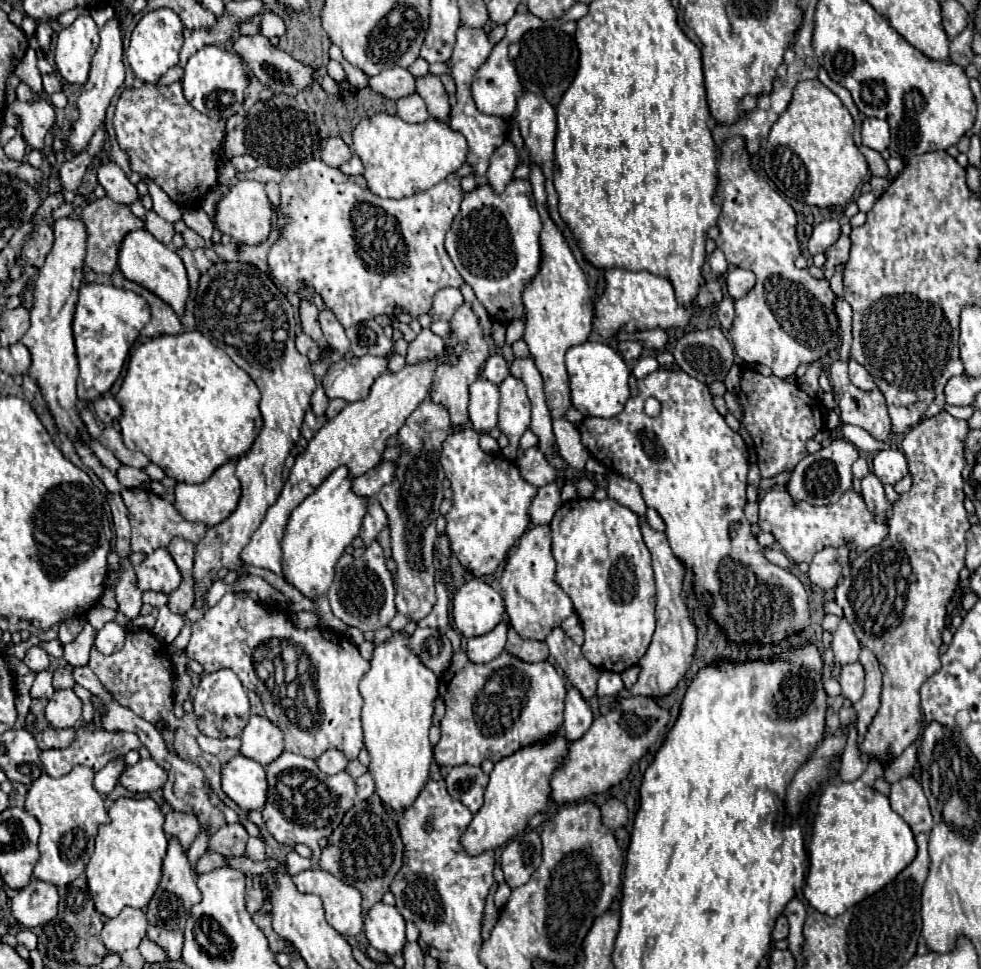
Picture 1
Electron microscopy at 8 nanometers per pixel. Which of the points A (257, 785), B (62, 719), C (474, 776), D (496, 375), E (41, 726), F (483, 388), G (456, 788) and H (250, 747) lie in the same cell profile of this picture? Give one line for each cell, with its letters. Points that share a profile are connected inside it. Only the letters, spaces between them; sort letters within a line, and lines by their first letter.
A
B
C G
D
E
F
H

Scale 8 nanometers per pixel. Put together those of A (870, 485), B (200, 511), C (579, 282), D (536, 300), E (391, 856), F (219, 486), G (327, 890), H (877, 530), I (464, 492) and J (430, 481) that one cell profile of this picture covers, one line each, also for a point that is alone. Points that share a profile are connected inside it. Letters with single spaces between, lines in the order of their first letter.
A
B F
C D
E
G
H
I
J

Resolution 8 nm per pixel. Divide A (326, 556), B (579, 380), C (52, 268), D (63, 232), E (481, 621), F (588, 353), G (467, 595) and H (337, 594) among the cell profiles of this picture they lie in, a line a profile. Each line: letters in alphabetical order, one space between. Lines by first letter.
A
B F
C D
E G
H

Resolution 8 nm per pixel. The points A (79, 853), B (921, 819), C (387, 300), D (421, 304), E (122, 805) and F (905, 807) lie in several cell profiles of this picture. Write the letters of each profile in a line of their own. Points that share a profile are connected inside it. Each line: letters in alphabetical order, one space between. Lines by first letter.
A
B F
C D
E

